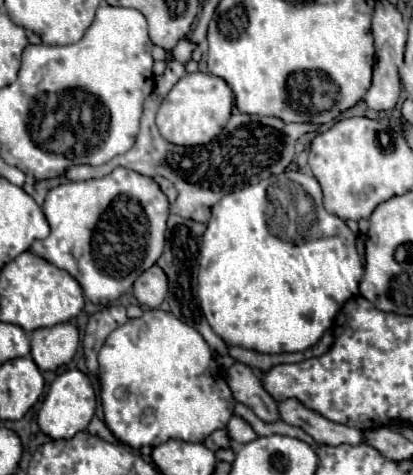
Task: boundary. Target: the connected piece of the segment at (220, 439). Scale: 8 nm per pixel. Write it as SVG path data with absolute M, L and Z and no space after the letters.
M221 429L221 431L215 431L213 435L209 435L209 439L205 439L205 447L209 447L211 451L223 449L223 447L231 447L231 443L229 443L229 437L225 435L225 429Z

